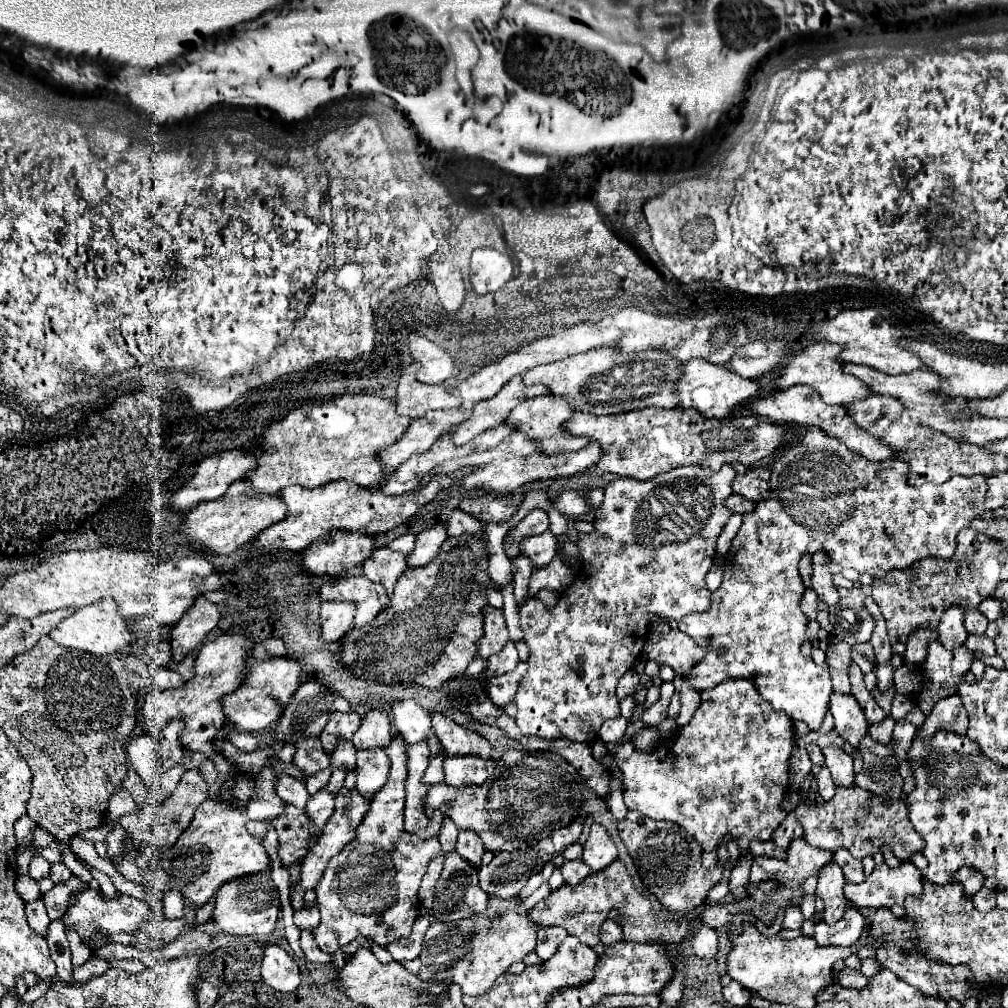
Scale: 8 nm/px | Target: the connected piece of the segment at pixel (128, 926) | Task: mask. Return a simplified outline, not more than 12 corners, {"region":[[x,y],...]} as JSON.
{"region":[[84,890],[62,916],[84,944],[136,932],[150,916],[136,898]]}

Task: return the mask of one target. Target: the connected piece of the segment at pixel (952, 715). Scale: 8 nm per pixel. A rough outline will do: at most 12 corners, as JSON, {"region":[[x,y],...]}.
{"region":[[958,694],[942,698],[920,738],[934,730],[966,734],[968,712]]}

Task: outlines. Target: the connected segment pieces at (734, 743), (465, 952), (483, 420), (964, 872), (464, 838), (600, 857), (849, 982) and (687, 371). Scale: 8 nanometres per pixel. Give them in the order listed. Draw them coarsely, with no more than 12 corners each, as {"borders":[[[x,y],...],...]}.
{"borders":[[[730,678],[652,752],[624,802],[714,866],[786,818],[794,722]],[[520,900],[434,922],[422,944],[424,982],[452,980],[480,996],[534,952]],[[512,378],[494,398],[476,402],[472,416],[452,430],[456,446],[502,424],[522,400],[546,394]],[[958,868],[952,880],[962,884],[966,898],[984,886],[978,870]],[[470,830],[458,834],[456,852],[474,868],[484,854],[482,840]],[[592,824],[582,862],[600,872],[618,858],[602,824]],[[844,968],[834,974],[834,984],[844,988],[866,986],[860,970]],[[684,362],[678,408],[726,418],[758,396],[756,380]]]}

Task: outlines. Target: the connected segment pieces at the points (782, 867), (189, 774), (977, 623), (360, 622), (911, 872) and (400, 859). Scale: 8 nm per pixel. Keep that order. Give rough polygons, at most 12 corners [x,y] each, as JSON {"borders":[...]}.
{"borders":[[[806,840],[790,842],[784,860],[756,856],[750,884],[774,878],[802,886],[832,852]],[[186,770],[160,806],[118,820],[136,840],[174,846],[206,800],[208,784]],[[966,610],[968,634],[982,636],[988,620],[978,610]],[[366,576],[324,582],[320,598],[354,602],[364,626],[390,602]],[[902,860],[884,862],[844,894],[858,908],[902,906],[922,894],[922,874]],[[404,740],[316,886],[328,954],[406,938],[436,836],[404,830]]]}

